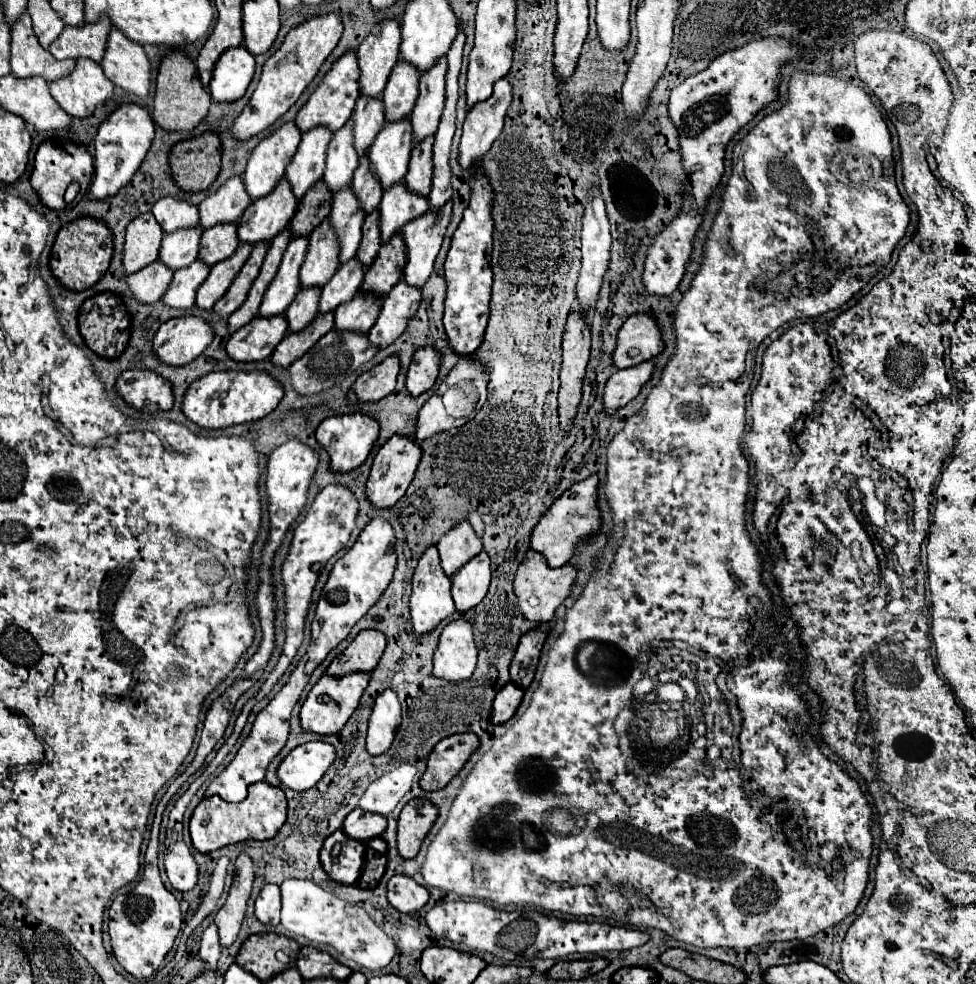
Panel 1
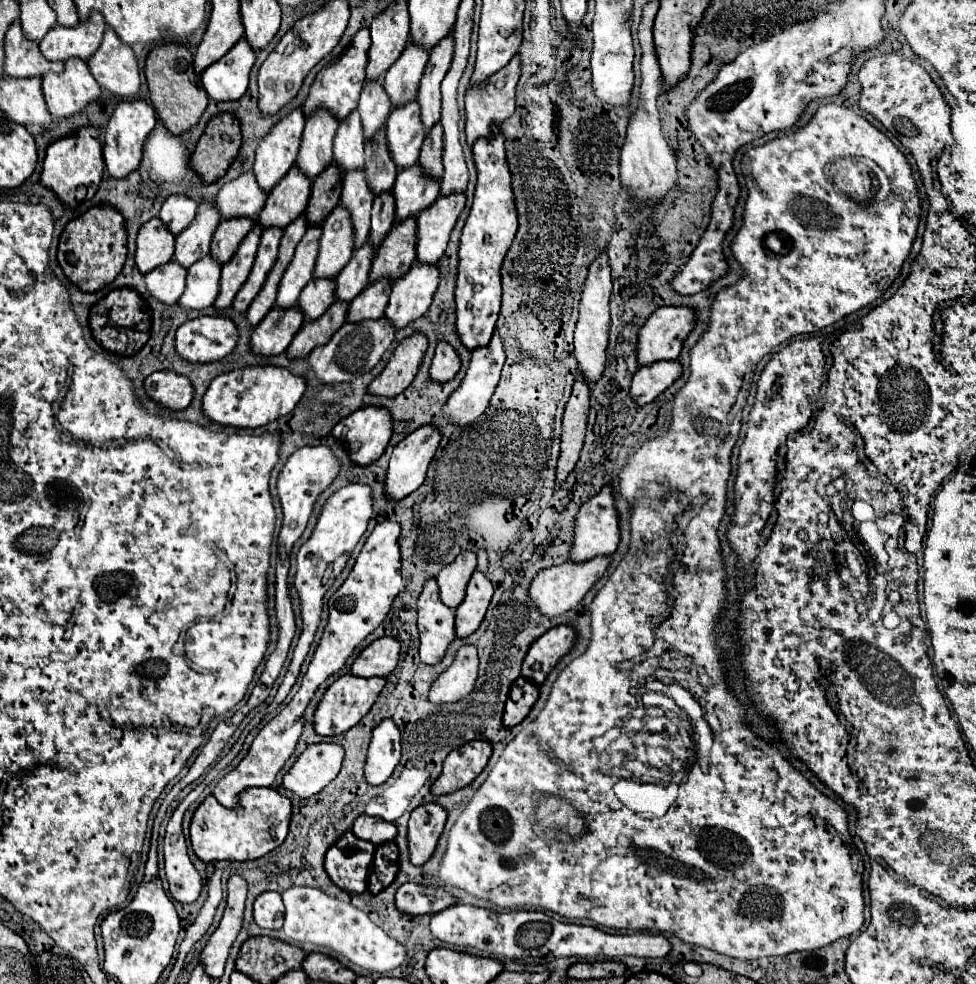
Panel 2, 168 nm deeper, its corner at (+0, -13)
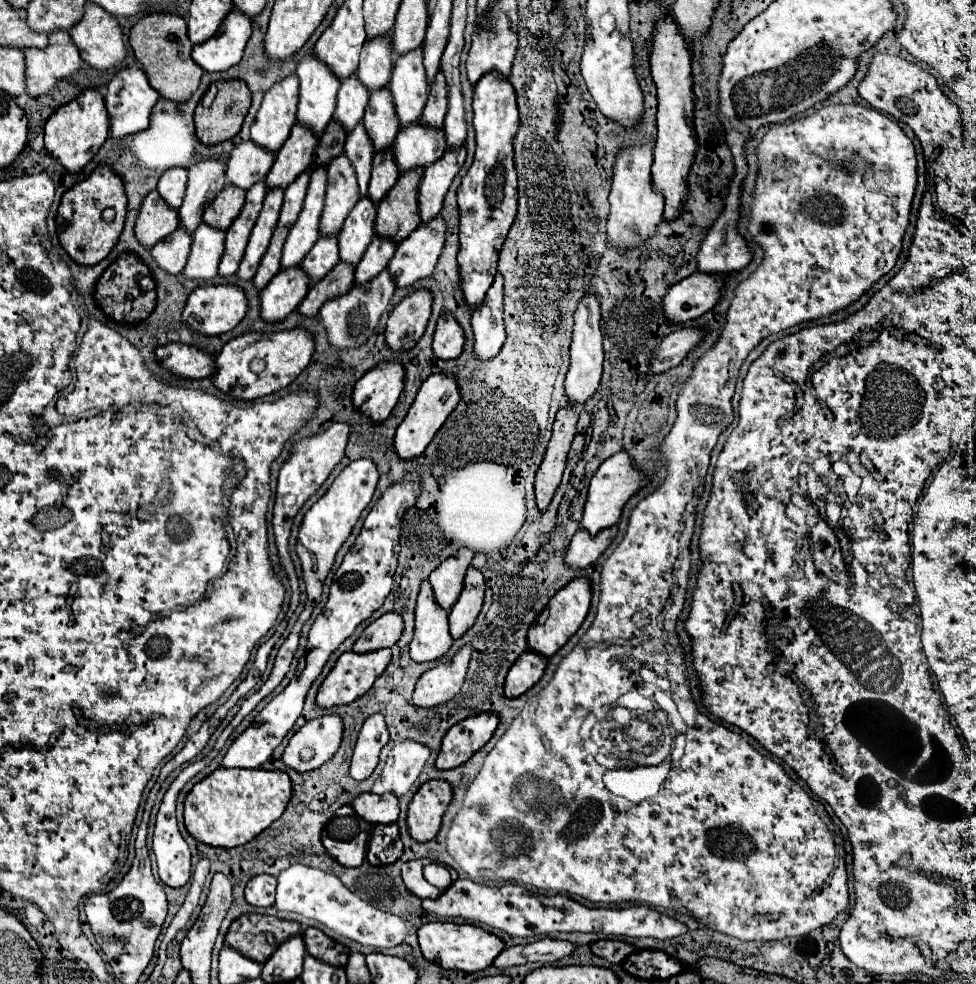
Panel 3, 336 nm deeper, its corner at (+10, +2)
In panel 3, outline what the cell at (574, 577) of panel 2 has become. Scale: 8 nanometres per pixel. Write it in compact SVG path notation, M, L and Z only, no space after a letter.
M610 526L608 530L600 530L596 536L590 536L586 530L578 530L568 546L566 564L572 568L586 568L594 564L596 558L610 546L618 532L618 526Z

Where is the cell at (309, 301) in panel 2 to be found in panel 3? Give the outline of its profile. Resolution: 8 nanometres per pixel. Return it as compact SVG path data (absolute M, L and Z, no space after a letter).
M320 236L310 252L302 260L304 272L310 276L312 282L318 282L326 276L334 264L340 260L338 256L338 238L336 236Z

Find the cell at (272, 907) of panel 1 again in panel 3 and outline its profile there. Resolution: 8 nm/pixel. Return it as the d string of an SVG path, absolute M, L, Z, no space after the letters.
M258 874L246 884L246 900L252 906L272 906L274 890L276 890L276 878L270 874Z

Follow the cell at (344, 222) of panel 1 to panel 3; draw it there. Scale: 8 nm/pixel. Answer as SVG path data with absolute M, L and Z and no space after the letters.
M362 122L354 128L354 132L348 134L344 152L352 160L360 184L360 196L366 196L368 182L370 182L370 170L372 170L372 158L374 158L374 146L370 144L366 136L366 128L362 128Z

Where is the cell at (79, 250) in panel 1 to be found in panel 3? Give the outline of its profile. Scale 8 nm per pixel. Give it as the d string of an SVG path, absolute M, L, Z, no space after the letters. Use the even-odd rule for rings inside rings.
M100 164L88 178L92 180L84 180L74 184L68 192L64 192L60 208L58 208L58 216L56 216L56 228L58 228L58 238L60 244L64 246L64 250L70 254L70 258L78 264L98 264L100 260L104 260L110 250L114 248L114 244L118 242L118 236L124 228L124 220L126 220L126 190L122 184L122 178L118 176L118 172L110 170L110 166ZM106 208L112 208L116 212L112 222L106 222L102 218L102 212Z

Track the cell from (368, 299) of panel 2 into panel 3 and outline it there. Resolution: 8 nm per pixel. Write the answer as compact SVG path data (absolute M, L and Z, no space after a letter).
M374 236L362 260L356 264L356 284L366 284L374 276L378 276L382 268L386 268L386 264L392 260L394 248L394 240L378 240L378 236Z

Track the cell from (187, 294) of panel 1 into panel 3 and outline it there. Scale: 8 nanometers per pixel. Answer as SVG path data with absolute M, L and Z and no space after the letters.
M202 222L194 232L194 242L188 256L188 264L184 268L184 276L198 280L214 278L218 274L218 264L224 252L224 240L226 230L210 228Z

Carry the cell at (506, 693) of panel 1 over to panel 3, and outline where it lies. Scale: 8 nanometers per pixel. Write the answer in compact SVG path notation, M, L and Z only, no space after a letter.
M526 650L524 654L520 654L506 676L504 694L508 698L522 696L526 690L530 690L542 678L546 664L548 664L548 658L538 654L538 652Z

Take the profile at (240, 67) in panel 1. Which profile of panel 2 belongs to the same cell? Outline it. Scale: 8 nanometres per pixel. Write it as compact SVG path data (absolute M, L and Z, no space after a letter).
M240 39L228 55L224 55L220 61L210 65L200 81L204 91L214 101L236 101L244 95L248 89L248 77L250 69L254 65L256 53L248 45L246 39Z

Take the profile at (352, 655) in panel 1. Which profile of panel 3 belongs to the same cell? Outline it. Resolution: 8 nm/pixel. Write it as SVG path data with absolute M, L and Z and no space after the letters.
M396 612L382 614L362 632L362 636L356 640L352 650L362 654L362 652L380 650L380 648L390 648L400 640L402 628L404 628L402 616L398 616Z

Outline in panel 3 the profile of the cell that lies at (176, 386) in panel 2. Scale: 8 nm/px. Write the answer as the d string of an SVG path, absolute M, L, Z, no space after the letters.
M164 344L156 348L156 356L164 368L186 378L208 378L216 372L216 360L202 348L190 348L188 344Z

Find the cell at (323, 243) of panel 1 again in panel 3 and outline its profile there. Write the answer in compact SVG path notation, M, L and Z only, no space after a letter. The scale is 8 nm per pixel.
M342 152L328 164L326 206L320 218L320 234L338 234L348 212L360 200L358 180L350 158Z

